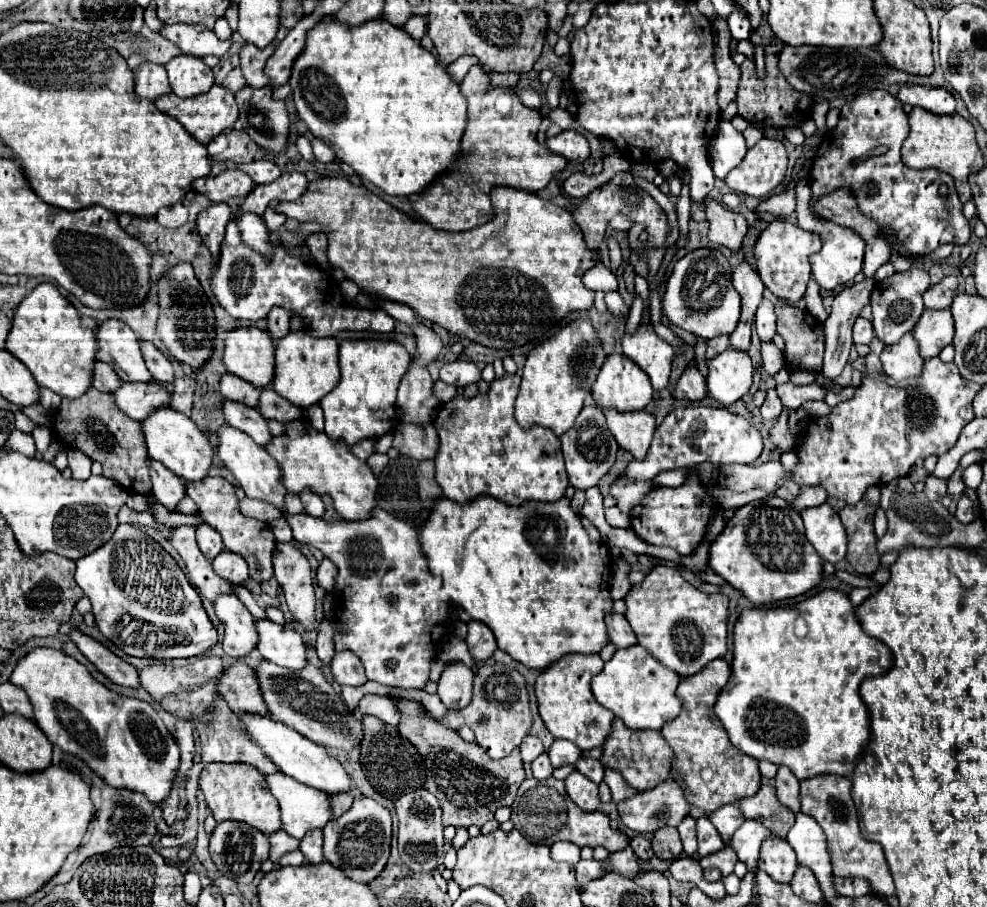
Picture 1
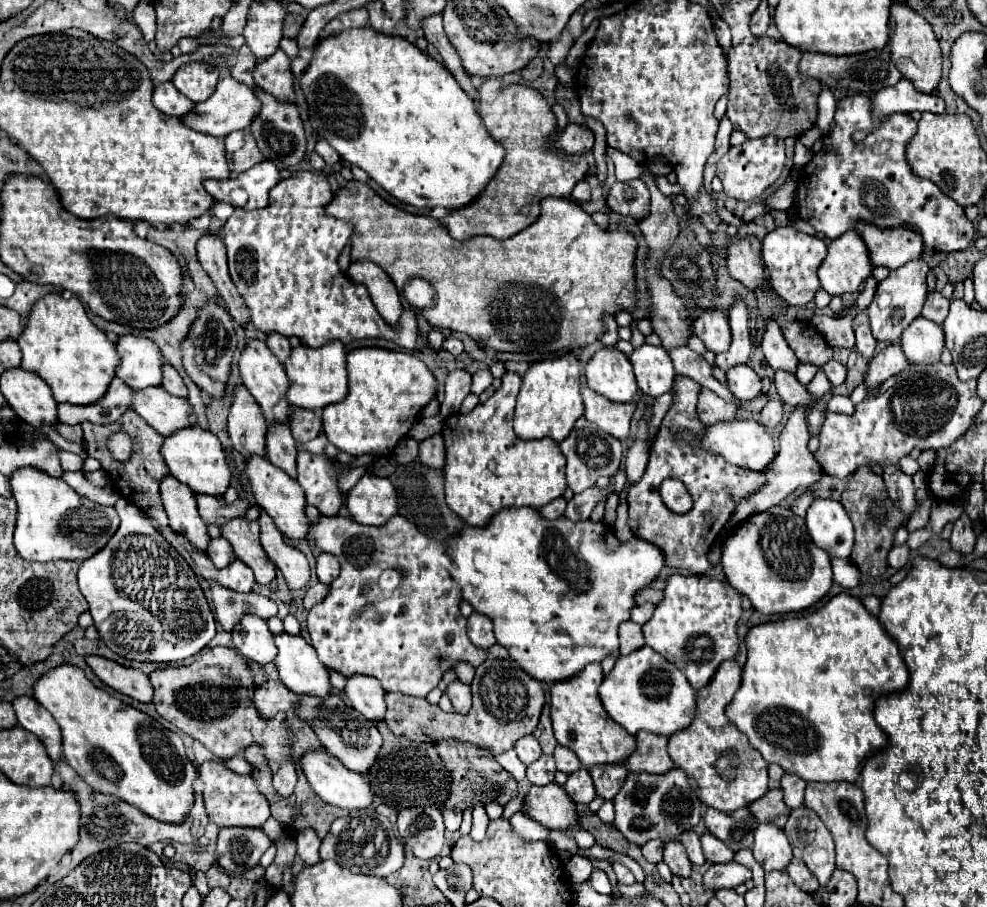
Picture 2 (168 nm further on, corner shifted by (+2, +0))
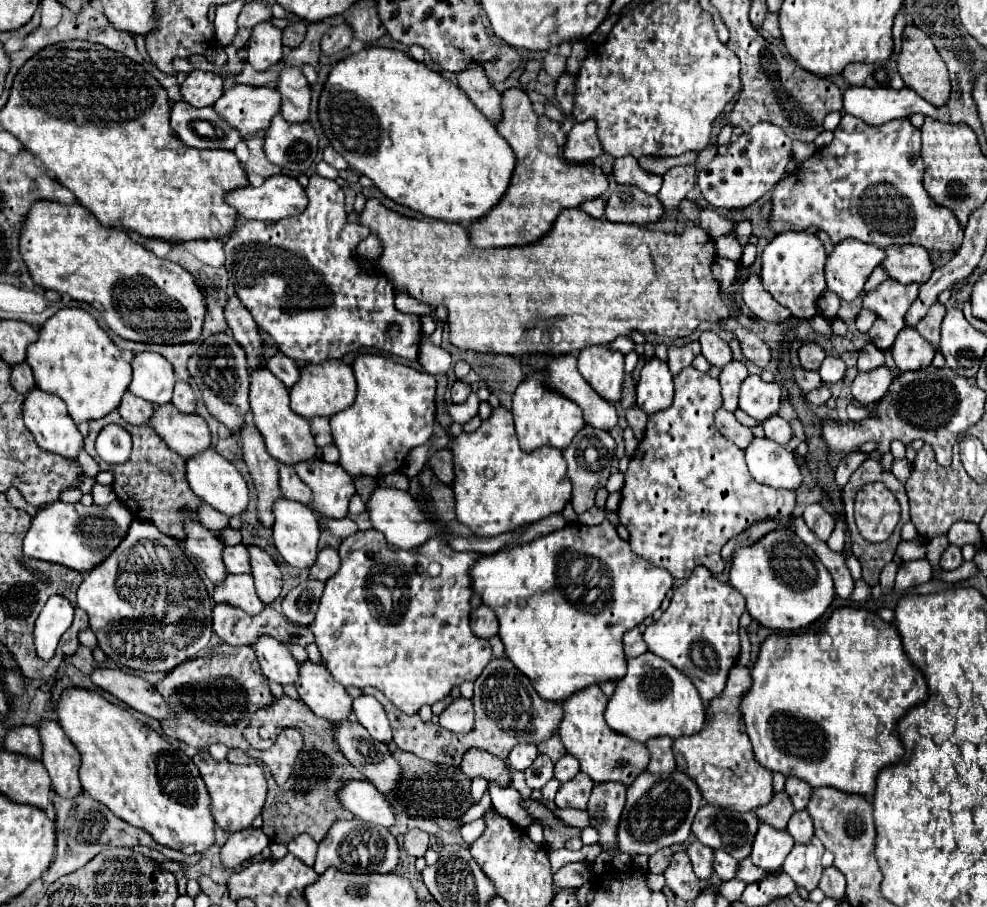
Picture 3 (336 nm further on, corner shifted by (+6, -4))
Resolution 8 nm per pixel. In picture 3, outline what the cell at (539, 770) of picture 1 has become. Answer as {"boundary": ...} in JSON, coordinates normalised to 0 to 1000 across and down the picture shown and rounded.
{"boundary":[[[545,832],[543,839],[531,850],[535,868],[549,870],[561,857],[559,850],[561,850],[561,841],[557,839],[557,835],[555,832]]]}

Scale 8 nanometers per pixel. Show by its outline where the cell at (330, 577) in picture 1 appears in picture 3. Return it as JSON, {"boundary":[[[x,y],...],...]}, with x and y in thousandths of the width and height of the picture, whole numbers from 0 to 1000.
{"boundary":[[[328,603],[314,630],[314,634],[322,641],[332,641],[336,634],[340,634],[344,625],[344,614],[342,614],[342,607],[336,605],[336,603]]]}

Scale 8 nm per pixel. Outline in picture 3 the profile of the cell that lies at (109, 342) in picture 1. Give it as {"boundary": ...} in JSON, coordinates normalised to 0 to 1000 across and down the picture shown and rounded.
{"boundary":[[[140,389],[134,396],[136,416],[132,422],[132,433],[144,438],[152,444],[172,444],[174,429],[178,422],[176,405],[160,389]]]}

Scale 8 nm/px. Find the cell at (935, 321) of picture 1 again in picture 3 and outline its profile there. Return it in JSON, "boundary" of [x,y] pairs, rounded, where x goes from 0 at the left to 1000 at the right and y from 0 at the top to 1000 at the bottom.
{"boundary":[[[914,363],[904,380],[904,394],[910,409],[928,409],[940,405],[946,396],[946,383],[928,365],[928,363]]]}

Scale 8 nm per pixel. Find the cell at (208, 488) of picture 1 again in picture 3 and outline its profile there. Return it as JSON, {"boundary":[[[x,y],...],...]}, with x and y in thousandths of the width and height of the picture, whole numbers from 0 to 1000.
{"boundary":[[[251,603],[255,616],[255,636],[259,643],[261,658],[274,667],[286,656],[286,632],[278,616],[263,603]]]}

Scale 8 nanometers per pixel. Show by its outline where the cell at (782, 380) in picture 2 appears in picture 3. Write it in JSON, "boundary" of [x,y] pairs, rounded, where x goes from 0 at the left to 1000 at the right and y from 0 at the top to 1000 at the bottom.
{"boundary":[[[835,424],[835,427],[831,427],[831,431],[819,433],[819,436],[817,436],[817,442],[823,444],[823,447],[835,447],[841,438],[843,438],[843,433],[841,433],[841,429]]]}

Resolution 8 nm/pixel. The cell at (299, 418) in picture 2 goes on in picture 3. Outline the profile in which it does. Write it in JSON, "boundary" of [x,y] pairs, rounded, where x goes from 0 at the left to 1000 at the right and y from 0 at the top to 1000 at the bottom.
{"boundary":[[[332,460],[316,462],[314,469],[316,469],[316,477],[318,477],[318,484],[320,484],[322,493],[328,493],[328,491],[336,488],[336,475],[334,475],[334,462]]]}

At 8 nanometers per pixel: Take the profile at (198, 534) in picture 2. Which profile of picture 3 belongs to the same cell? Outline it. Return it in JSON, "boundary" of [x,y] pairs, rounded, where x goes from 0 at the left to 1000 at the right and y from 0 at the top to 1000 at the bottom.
{"boundary":[[[188,568],[186,581],[190,588],[190,592],[186,596],[188,612],[197,616],[197,621],[209,632],[209,636],[217,645],[223,645],[231,634],[231,627],[225,619],[227,599],[215,585],[205,581],[201,574],[197,574],[190,568]]]}

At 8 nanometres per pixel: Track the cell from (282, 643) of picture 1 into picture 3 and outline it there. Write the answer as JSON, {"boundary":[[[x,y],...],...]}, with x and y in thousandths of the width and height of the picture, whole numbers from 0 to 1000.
{"boundary":[[[304,731],[300,760],[306,773],[322,788],[334,795],[351,795],[357,786],[357,768],[336,749],[332,738],[320,731]]]}

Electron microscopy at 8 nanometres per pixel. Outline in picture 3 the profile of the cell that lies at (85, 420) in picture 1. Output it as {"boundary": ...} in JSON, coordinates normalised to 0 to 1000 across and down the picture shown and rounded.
{"boundary":[[[113,453],[111,458],[103,460],[103,462],[97,462],[97,464],[91,464],[91,477],[89,482],[85,484],[85,495],[91,504],[95,504],[103,517],[107,517],[107,510],[99,504],[97,495],[95,495],[95,486],[99,482],[99,477],[111,469],[111,466],[120,466],[122,471],[126,471],[132,482],[134,482],[134,499],[132,499],[132,506],[124,513],[120,513],[116,519],[118,519],[118,528],[116,528],[116,544],[118,548],[134,563],[134,568],[142,574],[148,574],[148,577],[154,577],[158,579],[166,590],[172,590],[176,594],[182,594],[186,596],[188,594],[188,585],[186,585],[186,563],[190,563],[193,568],[197,568],[197,572],[201,574],[201,559],[203,559],[203,550],[195,544],[193,535],[190,535],[190,528],[188,528],[188,506],[184,506],[182,502],[178,502],[162,482],[160,477],[152,471],[152,469],[146,469],[146,471],[134,471],[130,466],[126,466],[126,462],[122,460],[120,453]]]}

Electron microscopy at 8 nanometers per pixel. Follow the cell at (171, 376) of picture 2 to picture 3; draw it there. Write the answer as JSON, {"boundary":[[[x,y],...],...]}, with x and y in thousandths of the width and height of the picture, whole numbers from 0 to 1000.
{"boundary":[[[180,420],[176,427],[176,438],[174,438],[174,447],[178,447],[178,451],[186,458],[195,458],[199,455],[199,438],[197,431],[190,422]]]}

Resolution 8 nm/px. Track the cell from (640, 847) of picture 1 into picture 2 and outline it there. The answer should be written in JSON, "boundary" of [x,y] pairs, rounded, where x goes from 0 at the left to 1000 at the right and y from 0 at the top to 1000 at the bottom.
{"boundary":[[[661,925],[661,927],[657,927],[657,929],[650,932],[650,943],[659,951],[669,951],[671,949],[671,934],[673,934],[673,927]]]}

